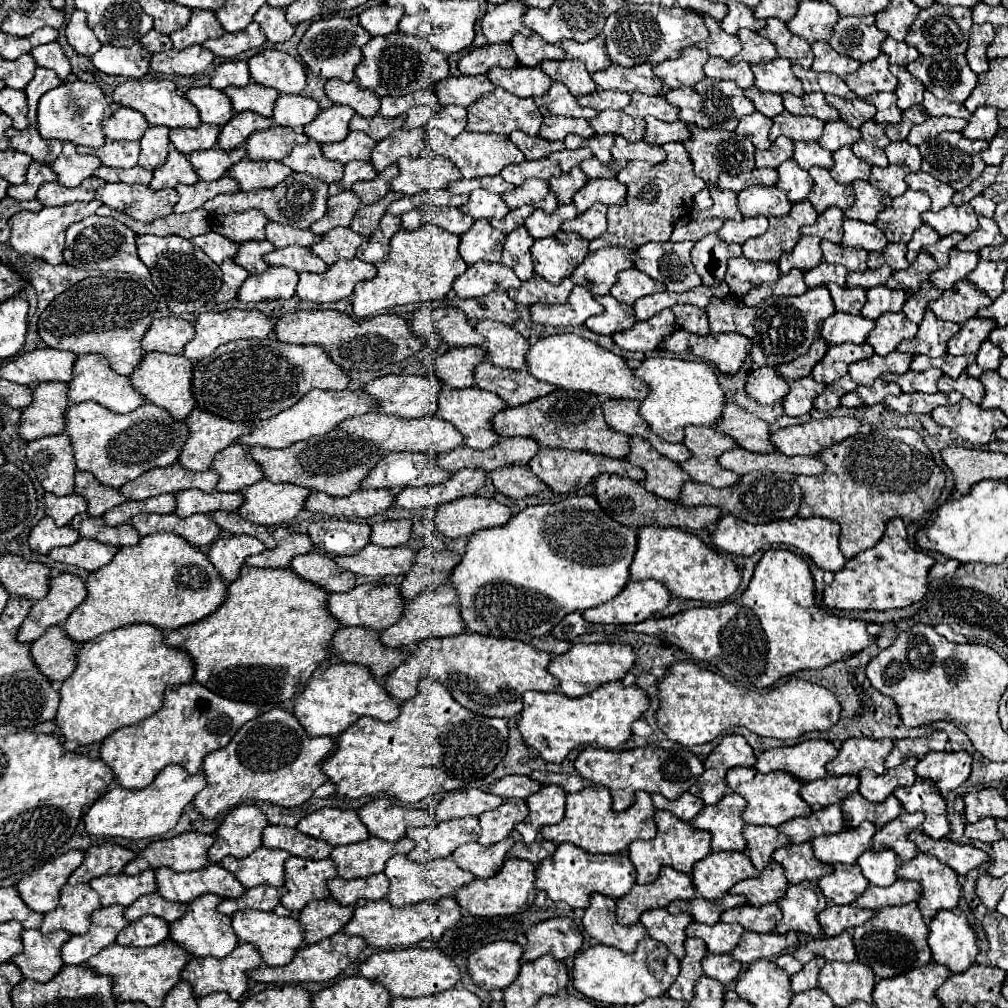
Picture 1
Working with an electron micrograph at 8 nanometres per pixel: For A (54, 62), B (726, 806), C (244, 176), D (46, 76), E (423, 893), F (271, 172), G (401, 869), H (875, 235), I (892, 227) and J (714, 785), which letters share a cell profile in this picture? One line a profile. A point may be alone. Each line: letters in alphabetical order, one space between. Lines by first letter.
A
B
C F
D
E G
H
I
J

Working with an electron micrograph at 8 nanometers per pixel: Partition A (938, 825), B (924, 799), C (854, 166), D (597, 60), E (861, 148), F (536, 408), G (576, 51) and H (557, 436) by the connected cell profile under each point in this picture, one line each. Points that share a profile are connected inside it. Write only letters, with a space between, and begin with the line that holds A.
A B
C
D G
E
F H

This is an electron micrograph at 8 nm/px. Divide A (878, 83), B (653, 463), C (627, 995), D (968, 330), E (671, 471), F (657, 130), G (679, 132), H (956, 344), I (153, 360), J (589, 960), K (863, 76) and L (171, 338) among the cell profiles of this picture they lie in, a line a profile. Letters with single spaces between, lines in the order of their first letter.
A K
B E
C J
D H
F G
I
L

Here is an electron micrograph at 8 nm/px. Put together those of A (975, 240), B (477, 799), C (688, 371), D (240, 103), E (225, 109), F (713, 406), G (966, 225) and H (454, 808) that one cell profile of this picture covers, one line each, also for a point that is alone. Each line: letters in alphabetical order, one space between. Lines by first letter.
A
B H
C F
D
E
G

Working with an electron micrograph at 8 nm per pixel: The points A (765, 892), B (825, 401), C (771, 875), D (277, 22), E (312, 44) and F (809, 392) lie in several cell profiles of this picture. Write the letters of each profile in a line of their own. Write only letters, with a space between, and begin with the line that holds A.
A C
B
D
E
F

